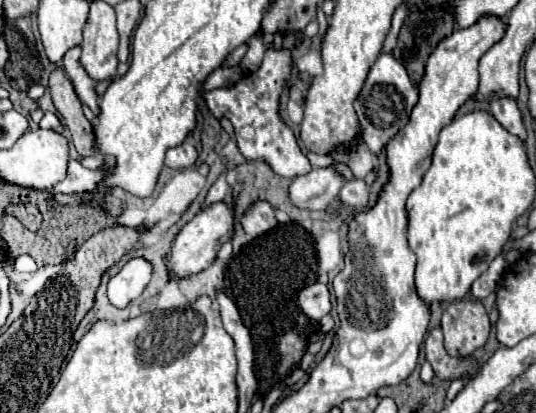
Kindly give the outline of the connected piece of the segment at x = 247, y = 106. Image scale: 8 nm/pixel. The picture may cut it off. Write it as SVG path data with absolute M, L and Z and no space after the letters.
M270 45L258 71L244 75L244 79L238 81L234 87L214 89L214 91L204 93L206 105L212 111L212 115L216 119L226 117L232 121L240 153L248 161L268 163L272 167L272 171L280 177L300 177L312 169L310 161L300 151L294 133L278 115L278 99L280 99L282 89L288 87L290 69L292 69L290 51L286 51L286 49L276 51Z

